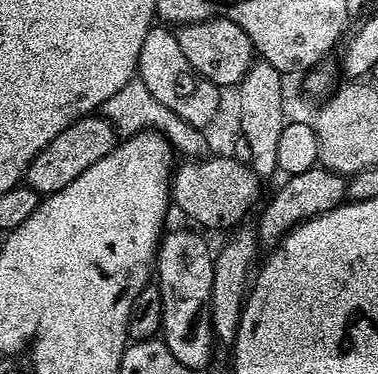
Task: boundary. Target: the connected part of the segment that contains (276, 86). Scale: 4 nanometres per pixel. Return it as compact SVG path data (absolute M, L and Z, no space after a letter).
M258 59L253 67L237 85L240 93L240 121L242 122L241 135L247 138L247 146L251 149L249 167L262 178L268 178L277 172L279 162L278 147L279 134L283 134L287 123L285 116L285 84L283 73L275 70L267 61Z

